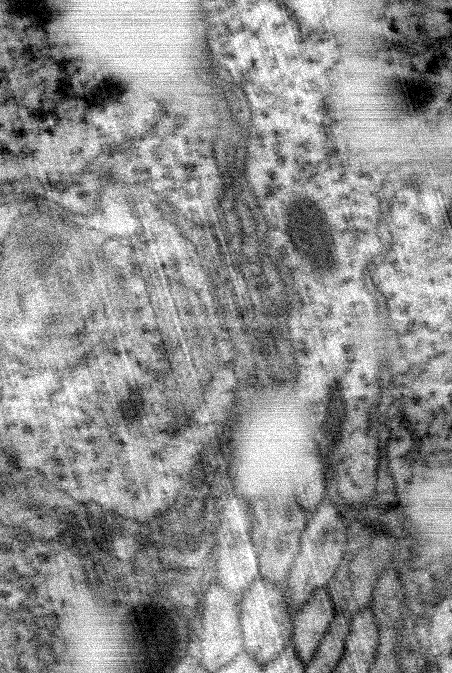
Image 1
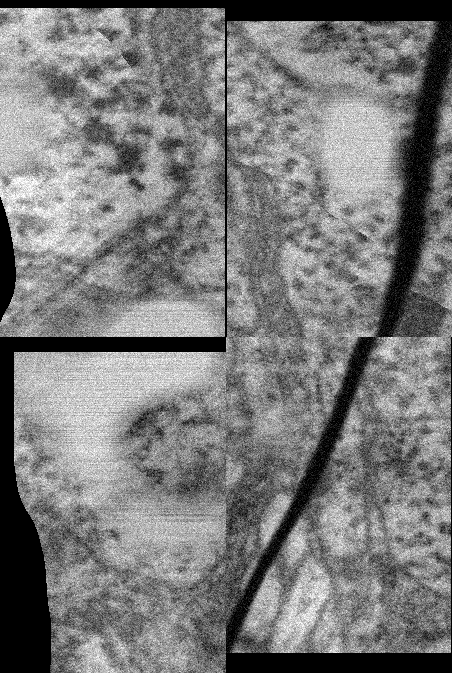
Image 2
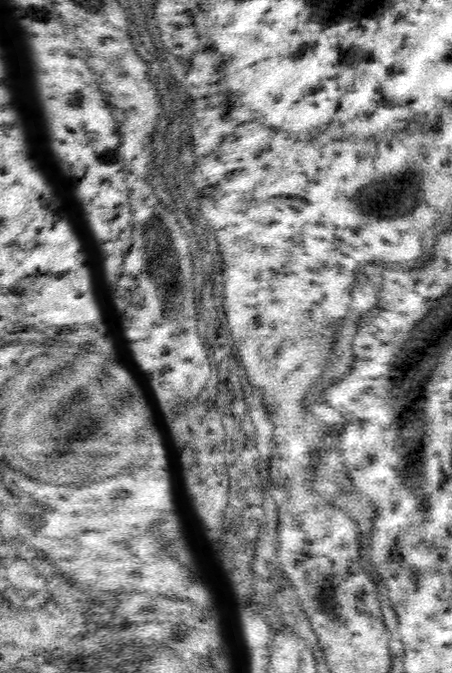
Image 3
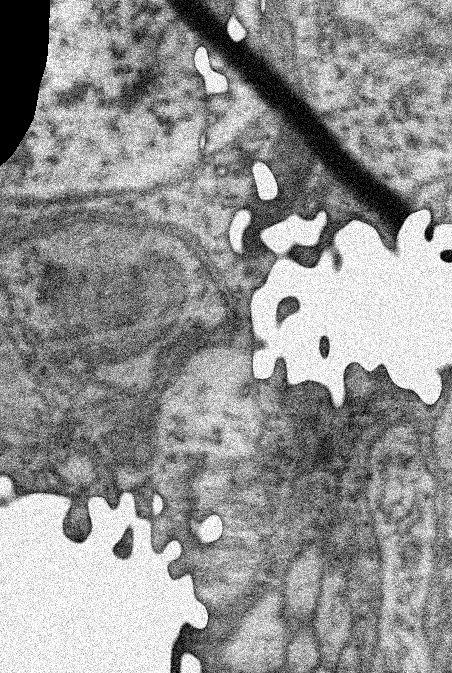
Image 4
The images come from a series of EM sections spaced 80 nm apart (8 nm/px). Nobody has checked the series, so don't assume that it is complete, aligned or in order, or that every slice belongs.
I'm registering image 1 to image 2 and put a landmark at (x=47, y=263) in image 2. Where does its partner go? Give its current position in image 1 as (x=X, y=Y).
(x=33, y=194)

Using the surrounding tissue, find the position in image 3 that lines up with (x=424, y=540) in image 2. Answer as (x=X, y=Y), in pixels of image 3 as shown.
(x=441, y=650)

